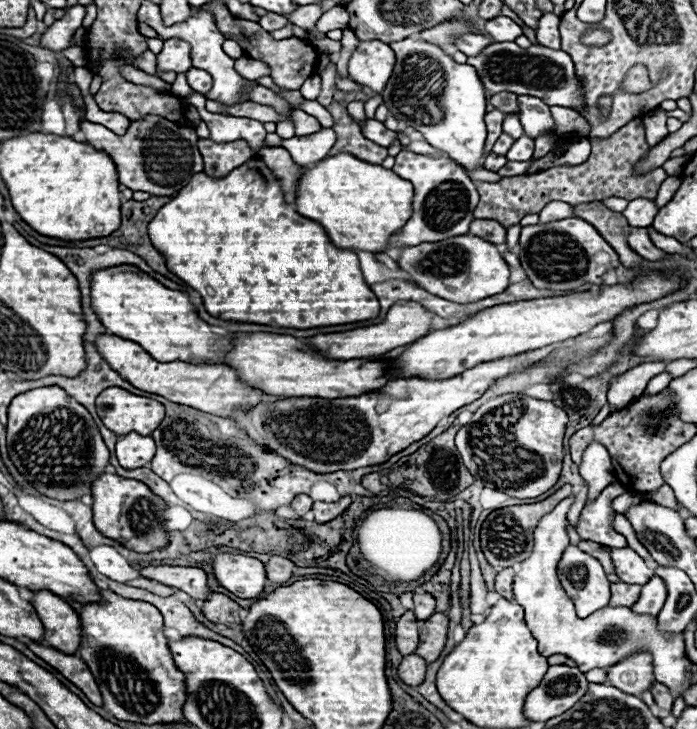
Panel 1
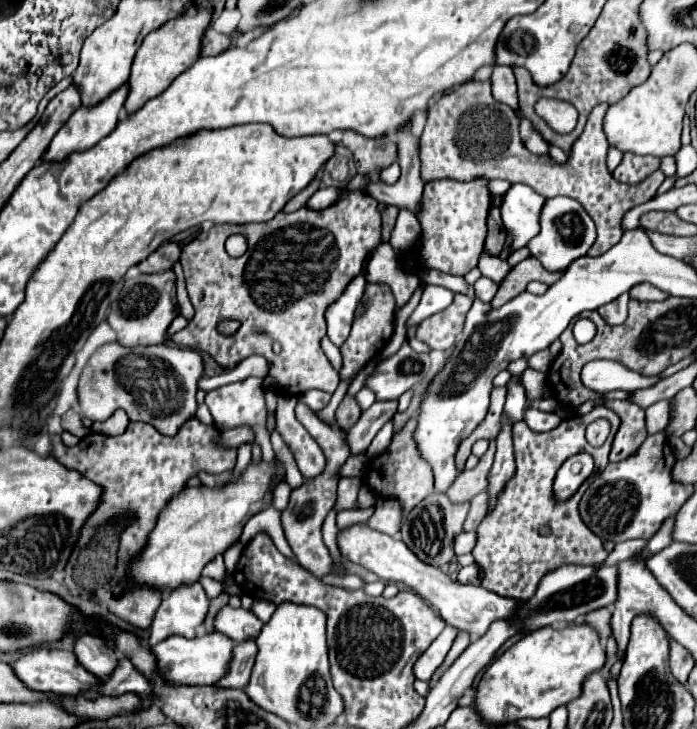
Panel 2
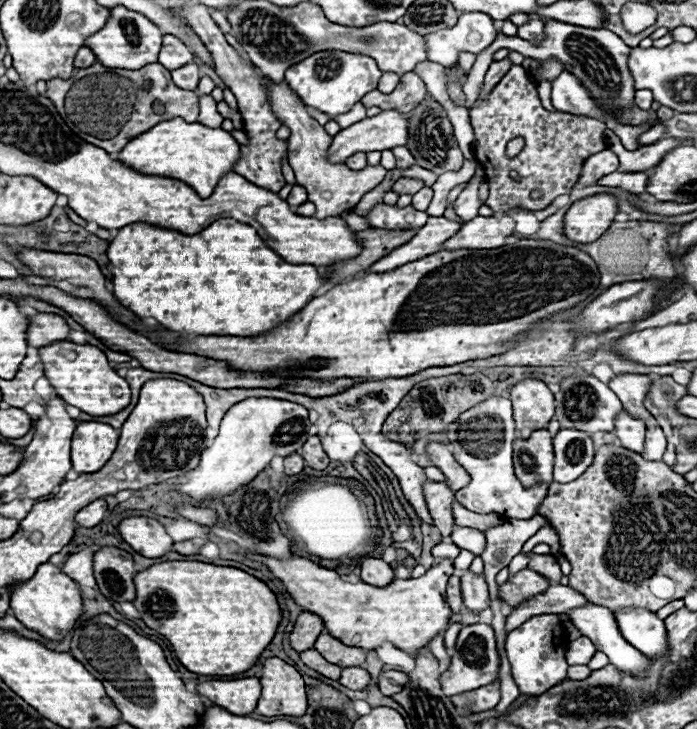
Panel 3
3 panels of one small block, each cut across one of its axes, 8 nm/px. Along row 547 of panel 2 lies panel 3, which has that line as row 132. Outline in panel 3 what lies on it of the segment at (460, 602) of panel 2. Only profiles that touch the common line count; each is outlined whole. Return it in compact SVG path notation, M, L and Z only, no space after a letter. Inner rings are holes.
M384 110L374 118L364 118L340 130L328 148L328 162L342 164L354 152L392 150L406 144L406 116Z

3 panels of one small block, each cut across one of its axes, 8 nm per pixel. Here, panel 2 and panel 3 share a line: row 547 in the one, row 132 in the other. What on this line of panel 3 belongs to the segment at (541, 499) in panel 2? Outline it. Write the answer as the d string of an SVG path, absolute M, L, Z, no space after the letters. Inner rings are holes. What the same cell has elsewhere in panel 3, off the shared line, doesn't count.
M516 64L506 72L498 86L494 86L488 100L470 110L470 118L476 134L476 160L484 166L486 180L490 184L486 206L490 206L494 212L512 214L518 208L530 212L544 210L556 196L572 190L572 186L578 182L584 160L606 148L604 122L570 112L546 110L534 82L528 78L526 70ZM518 136L526 140L524 150L518 156L508 158L506 144ZM510 170L516 170L520 180L512 180ZM532 190L540 190L542 196L538 200L530 200Z

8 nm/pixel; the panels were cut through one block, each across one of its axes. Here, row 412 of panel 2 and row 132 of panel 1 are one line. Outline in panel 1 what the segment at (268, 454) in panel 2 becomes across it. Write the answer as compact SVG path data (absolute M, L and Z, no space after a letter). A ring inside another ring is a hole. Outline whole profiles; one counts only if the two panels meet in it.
M192 92L188 100L210 128L210 138L214 142L234 142L240 138L246 140L254 152L262 148L266 136L262 122L252 118L236 118L236 116L222 116L222 114L208 112L205 108L206 98L197 92Z

